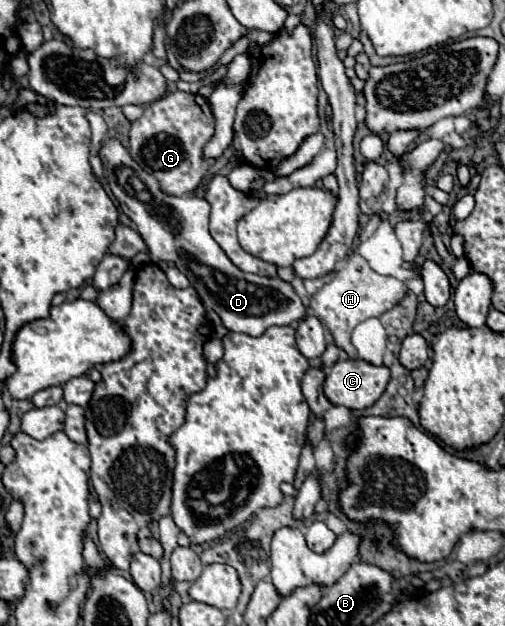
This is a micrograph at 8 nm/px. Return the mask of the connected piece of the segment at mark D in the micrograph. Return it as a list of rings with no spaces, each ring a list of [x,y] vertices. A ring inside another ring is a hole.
[[[118,139],[102,141],[100,157],[106,165],[106,179],[122,211],[134,221],[150,249],[152,261],[172,261],[192,283],[200,301],[218,313],[228,331],[260,337],[272,325],[292,325],[306,317],[306,307],[290,283],[280,277],[262,277],[240,271],[212,239],[208,231],[210,205],[194,195],[166,195],[156,177],[148,175],[120,145]]]

